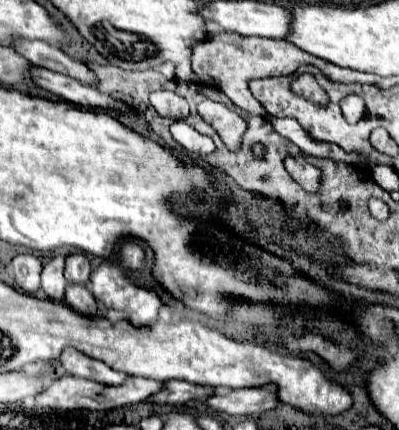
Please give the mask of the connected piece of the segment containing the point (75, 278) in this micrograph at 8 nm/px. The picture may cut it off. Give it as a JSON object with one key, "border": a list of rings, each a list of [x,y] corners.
{"border":[[[70,254],[66,258],[64,274],[66,274],[66,280],[70,284],[86,286],[88,280],[90,280],[90,272],[92,272],[92,268],[90,268],[90,262],[88,262],[88,258],[84,254]]]}

